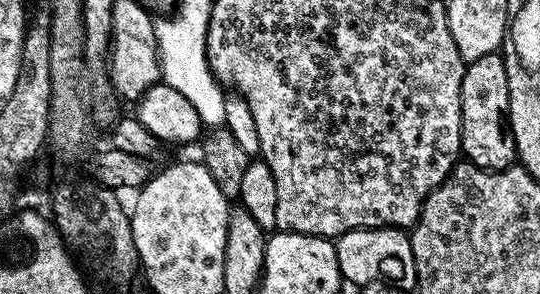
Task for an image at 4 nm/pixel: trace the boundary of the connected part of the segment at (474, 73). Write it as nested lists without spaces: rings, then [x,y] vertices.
[[[499,52],[467,62],[460,92],[460,148],[467,160],[483,169],[509,169],[517,164],[516,144],[506,124],[508,80]]]

